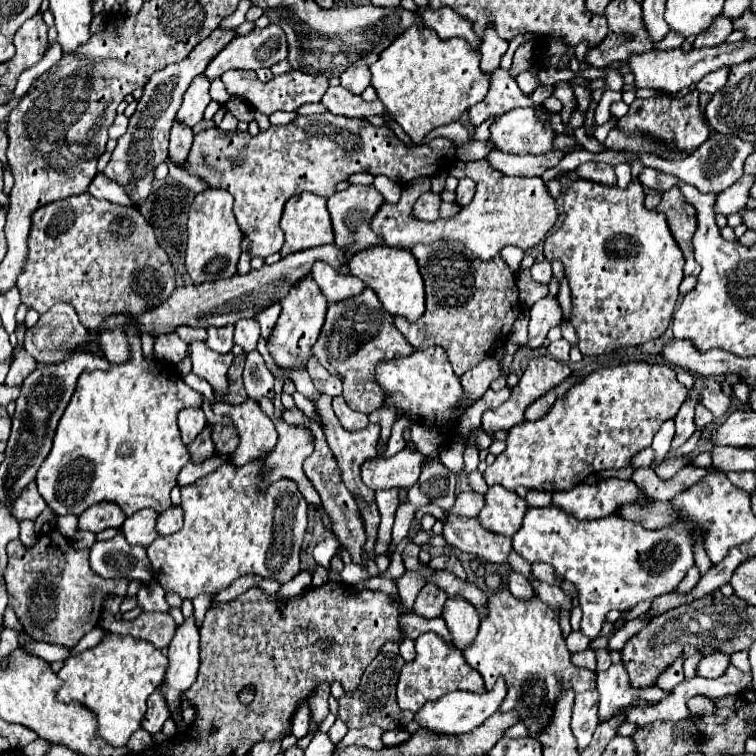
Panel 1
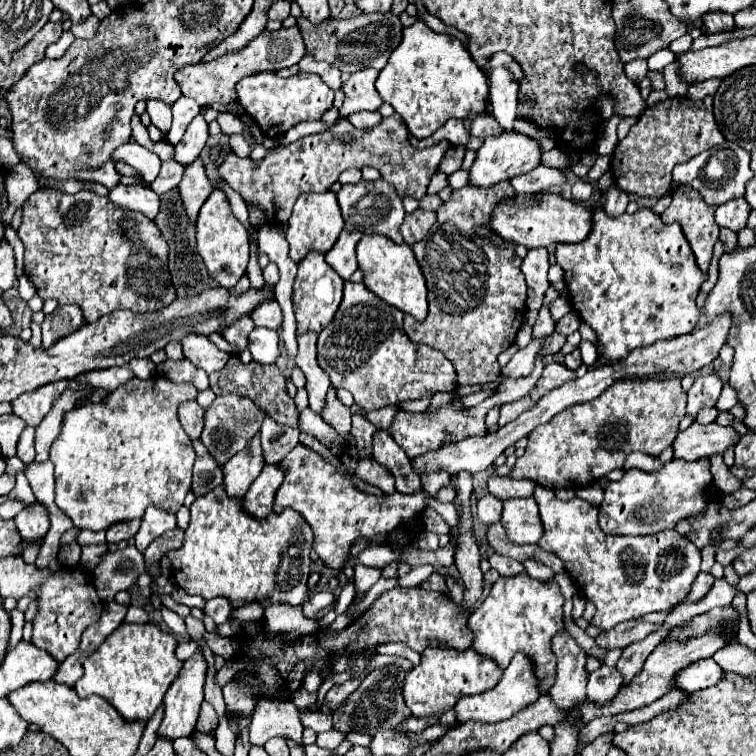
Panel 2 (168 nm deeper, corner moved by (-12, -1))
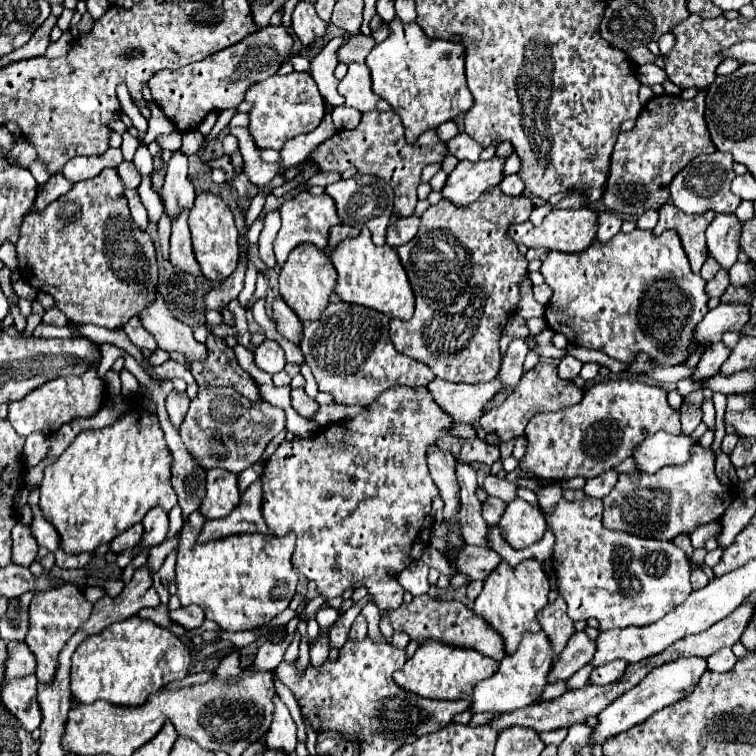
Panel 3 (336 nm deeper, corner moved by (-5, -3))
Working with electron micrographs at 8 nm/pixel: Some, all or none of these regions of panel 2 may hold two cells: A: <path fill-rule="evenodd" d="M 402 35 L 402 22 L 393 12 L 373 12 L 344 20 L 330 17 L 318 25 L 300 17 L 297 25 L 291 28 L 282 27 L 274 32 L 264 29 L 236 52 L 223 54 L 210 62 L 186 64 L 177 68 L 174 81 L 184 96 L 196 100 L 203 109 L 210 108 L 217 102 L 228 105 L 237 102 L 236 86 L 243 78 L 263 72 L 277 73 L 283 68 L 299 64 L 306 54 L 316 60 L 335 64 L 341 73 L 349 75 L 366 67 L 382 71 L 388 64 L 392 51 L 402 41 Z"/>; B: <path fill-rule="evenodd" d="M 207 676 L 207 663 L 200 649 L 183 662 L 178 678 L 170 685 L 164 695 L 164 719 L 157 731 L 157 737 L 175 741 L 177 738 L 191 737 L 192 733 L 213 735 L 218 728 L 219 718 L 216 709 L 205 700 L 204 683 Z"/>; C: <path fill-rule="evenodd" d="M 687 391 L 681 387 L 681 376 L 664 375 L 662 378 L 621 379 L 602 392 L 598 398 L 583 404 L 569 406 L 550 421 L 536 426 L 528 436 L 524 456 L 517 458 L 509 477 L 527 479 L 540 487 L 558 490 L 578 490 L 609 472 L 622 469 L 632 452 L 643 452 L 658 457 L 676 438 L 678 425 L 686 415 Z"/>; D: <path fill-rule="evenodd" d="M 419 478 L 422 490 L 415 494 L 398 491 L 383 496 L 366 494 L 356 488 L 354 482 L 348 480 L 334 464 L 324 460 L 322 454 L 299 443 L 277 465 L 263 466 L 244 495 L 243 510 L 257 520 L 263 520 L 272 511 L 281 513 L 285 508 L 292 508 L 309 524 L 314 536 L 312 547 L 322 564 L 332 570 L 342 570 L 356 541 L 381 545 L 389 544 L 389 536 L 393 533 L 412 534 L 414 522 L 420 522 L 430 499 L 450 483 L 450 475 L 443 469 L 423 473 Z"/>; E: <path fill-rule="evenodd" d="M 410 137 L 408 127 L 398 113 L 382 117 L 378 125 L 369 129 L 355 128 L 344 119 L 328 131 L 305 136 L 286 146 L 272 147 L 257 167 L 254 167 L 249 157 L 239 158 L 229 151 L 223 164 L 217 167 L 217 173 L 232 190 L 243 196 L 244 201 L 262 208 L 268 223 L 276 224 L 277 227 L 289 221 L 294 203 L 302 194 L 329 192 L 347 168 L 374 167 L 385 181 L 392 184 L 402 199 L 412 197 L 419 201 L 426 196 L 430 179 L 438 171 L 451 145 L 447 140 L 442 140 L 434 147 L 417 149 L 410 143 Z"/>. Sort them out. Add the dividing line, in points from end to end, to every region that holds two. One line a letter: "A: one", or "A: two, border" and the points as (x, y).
A: two, border (297, 24), (302, 39), (307, 53)
B: two, border (204, 699), (199, 706), (197, 719), (193, 727), (195, 731)
C: one
D: two, border (276, 465), (283, 470), (283, 479), (275, 492), (272, 504), (273, 510)
E: one

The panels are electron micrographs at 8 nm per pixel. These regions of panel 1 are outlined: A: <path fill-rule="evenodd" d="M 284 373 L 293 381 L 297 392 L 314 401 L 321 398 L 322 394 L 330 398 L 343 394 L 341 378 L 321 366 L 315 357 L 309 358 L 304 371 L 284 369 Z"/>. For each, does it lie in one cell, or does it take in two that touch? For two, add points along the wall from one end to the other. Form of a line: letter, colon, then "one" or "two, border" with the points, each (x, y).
A: two, border (306, 368), (311, 382), (322, 393)

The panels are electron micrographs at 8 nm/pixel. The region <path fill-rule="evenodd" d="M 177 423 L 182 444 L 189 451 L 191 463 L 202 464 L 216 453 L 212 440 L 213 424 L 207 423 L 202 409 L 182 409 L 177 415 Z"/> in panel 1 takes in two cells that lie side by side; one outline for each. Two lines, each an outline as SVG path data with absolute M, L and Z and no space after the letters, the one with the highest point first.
M185 408L177 415L177 423L181 434L182 444L189 447L196 436L200 435L207 421L204 411L200 408Z
M207 423L200 435L196 436L192 444L187 447L190 461L193 464L202 464L204 460L215 454L214 442L212 440L213 424Z

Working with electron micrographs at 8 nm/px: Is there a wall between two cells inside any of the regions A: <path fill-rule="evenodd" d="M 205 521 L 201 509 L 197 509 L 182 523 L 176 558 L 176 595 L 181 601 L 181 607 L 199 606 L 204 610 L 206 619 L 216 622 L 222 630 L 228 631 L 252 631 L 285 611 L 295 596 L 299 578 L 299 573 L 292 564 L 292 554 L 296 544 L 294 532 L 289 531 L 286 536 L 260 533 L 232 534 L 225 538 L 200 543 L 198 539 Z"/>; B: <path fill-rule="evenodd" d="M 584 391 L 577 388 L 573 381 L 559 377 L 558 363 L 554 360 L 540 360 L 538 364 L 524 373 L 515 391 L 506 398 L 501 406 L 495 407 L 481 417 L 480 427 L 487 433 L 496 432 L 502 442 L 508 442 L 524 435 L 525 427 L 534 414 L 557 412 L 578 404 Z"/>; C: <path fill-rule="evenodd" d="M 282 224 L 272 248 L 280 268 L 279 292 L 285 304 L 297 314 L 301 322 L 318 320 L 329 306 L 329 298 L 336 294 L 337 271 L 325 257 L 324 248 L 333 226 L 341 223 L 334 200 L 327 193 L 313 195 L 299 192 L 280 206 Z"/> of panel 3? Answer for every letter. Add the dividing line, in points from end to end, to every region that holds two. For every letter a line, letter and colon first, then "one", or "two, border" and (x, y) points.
A: one
B: one
C: two, border (323, 251), (307, 242), (301, 243), (288, 255), (284, 264), (279, 267)

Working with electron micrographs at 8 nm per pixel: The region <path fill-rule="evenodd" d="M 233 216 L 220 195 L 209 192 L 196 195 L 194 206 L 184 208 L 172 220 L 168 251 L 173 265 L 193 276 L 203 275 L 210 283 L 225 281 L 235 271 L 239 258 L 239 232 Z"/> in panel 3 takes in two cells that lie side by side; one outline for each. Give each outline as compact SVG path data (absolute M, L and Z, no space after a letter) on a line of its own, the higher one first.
M209 192L196 195L194 206L190 208L188 224L195 259L203 277L210 283L225 281L238 265L239 232L235 227L233 216L222 197Z
M184 208L172 220L172 231L170 234L170 260L177 269L184 270L193 276L202 275L200 266L193 251L188 224L190 209Z

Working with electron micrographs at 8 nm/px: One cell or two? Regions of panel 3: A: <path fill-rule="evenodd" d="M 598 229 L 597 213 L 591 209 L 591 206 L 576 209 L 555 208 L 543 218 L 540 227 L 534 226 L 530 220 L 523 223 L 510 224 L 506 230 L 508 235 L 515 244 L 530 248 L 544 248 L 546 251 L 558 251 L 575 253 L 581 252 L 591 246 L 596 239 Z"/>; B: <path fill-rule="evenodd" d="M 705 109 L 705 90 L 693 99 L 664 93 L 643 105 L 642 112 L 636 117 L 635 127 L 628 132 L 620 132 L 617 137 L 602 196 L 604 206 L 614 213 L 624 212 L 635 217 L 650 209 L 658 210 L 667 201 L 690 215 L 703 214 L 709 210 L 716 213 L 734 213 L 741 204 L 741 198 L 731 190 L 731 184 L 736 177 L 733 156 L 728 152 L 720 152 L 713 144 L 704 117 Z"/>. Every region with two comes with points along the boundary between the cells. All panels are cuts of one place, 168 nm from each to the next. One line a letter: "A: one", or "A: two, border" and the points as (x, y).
A: one
B: two, border (717, 150), (710, 153), (701, 153), (693, 157), (670, 180), (668, 183), (670, 200)

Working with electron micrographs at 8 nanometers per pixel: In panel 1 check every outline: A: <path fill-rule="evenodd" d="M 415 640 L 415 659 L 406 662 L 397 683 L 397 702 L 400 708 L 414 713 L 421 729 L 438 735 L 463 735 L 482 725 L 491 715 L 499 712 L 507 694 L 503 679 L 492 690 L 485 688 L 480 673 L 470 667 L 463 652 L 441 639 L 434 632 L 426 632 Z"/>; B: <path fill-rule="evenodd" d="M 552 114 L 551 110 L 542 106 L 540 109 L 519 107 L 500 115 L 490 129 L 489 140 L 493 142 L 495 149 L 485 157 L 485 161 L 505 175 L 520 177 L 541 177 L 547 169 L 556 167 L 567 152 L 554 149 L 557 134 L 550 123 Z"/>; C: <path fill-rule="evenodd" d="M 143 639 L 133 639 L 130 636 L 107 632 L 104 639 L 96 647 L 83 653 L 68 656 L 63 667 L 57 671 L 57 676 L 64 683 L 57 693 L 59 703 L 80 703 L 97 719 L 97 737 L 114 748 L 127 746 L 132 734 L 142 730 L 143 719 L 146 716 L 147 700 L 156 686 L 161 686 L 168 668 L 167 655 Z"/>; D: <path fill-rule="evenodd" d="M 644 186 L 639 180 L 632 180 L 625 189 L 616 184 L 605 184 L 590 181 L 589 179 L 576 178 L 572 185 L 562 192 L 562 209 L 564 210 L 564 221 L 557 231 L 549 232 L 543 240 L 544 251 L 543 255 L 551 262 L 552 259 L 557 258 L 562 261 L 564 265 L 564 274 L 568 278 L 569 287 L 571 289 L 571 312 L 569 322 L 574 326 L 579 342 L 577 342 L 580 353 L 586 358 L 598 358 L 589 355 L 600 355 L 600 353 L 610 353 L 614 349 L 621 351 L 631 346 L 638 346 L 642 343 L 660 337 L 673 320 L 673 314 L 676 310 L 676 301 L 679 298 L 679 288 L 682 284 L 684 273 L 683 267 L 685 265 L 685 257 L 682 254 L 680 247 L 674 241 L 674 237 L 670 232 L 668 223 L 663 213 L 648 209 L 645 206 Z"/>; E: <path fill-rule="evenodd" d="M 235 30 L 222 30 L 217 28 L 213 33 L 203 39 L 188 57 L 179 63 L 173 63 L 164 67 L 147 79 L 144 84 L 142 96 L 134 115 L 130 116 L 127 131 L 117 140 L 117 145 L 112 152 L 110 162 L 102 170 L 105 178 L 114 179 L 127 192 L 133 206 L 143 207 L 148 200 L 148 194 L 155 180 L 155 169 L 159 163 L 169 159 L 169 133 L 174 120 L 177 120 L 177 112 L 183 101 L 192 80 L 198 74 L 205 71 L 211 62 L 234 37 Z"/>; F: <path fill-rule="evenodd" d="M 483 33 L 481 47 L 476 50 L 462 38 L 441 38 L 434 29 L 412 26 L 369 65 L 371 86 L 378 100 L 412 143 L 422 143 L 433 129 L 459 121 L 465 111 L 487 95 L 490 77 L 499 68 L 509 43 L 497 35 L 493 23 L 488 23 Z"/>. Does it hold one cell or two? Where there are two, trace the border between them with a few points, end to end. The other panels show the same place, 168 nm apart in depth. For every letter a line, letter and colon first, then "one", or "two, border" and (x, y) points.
A: two, border (487, 691), (479, 693), (456, 689), (442, 694), (435, 699), (429, 699), (414, 714)
B: two, border (495, 149), (498, 148), (508, 153), (522, 155), (526, 153), (542, 153), (553, 149)
C: one
D: one
E: one
F: two, border (479, 50), (479, 67), (490, 76)

